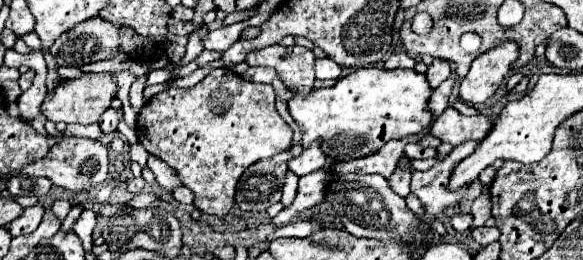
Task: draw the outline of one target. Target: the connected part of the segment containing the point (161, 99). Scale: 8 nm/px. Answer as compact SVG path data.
M218 68L218 70L212 70L202 82L198 82L198 84L192 86L192 88L176 88L176 86L172 86L172 88L168 88L166 92L160 92L160 94L156 94L154 98L150 98L150 100L144 104L144 108L140 110L140 114L138 114L136 134L138 134L138 140L140 140L140 144L146 148L148 154L158 156L158 158L164 160L172 170L176 170L176 174L180 176L182 184L184 184L188 190L194 192L194 206L196 206L200 212L204 212L204 214L214 214L214 216L220 216L220 218L222 218L222 216L226 216L226 214L230 212L230 208L232 208L232 204L234 204L234 190L236 190L236 184L238 184L240 176L244 174L244 170L246 170L252 162L258 162L258 160L262 160L262 158L272 158L274 154L286 150L286 148L290 146L290 142L292 142L292 128L290 128L290 126L282 120L282 116L276 112L274 100L276 100L276 92L274 92L274 88L272 88L270 84L254 84L254 82L248 82L248 80L240 78L238 74L234 74L234 72L228 70L228 68Z

